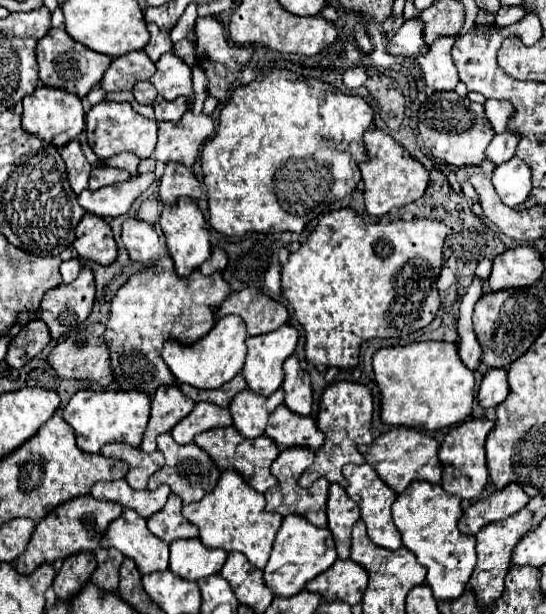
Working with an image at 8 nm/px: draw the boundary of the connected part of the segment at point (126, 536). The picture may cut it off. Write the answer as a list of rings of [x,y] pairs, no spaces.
[[[124,509],[124,513],[110,523],[100,545],[114,547],[134,559],[142,575],[168,569],[168,545],[148,531],[146,521],[134,509]]]

